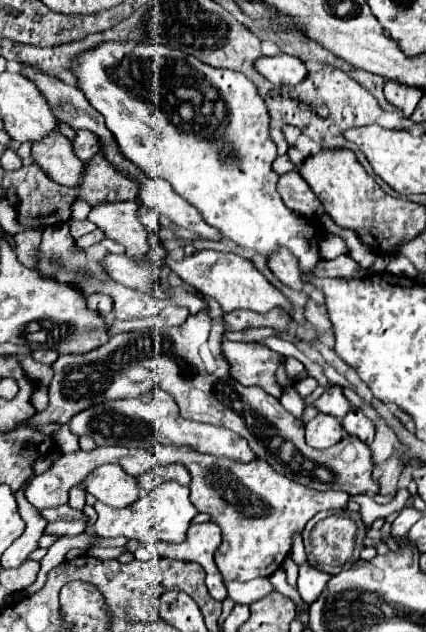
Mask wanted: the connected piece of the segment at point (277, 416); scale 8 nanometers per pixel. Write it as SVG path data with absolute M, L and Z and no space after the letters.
M200 312L196 316L190 316L182 326L176 326L176 328L146 330L142 334L140 332L116 334L104 346L98 346L98 350L90 350L86 354L62 354L52 366L54 378L48 388L50 392L48 408L32 416L28 422L22 422L22 426L30 422L32 424L50 424L50 422L68 424L74 414L90 406L96 406L100 402L108 402L114 398L138 398L158 388L168 392L174 398L182 418L212 424L212 426L224 426L228 430L238 432L242 438L248 440L252 452L264 462L268 462L278 474L284 474L288 478L294 478L300 484L320 490L320 480L314 476L314 470L316 466L324 466L334 474L334 482L330 482L330 486L334 486L336 490L344 490L348 494L378 494L378 482L372 478L372 470L374 470L372 450L364 442L358 442L358 438L346 434L332 448L326 448L326 450L310 448L304 442L304 424L292 414L288 414L280 402L264 394L262 388L256 388L256 386L246 388L228 376L228 362L224 360L220 352L220 344L222 344L222 322L210 318L206 312Z

